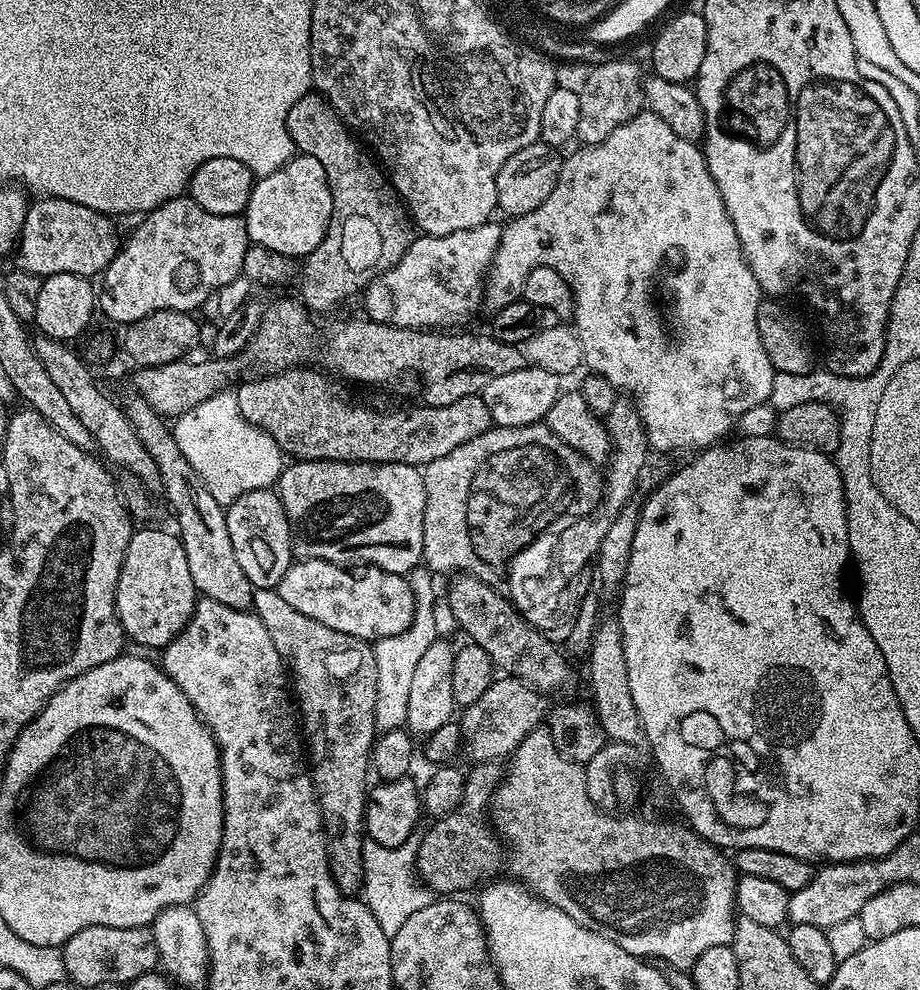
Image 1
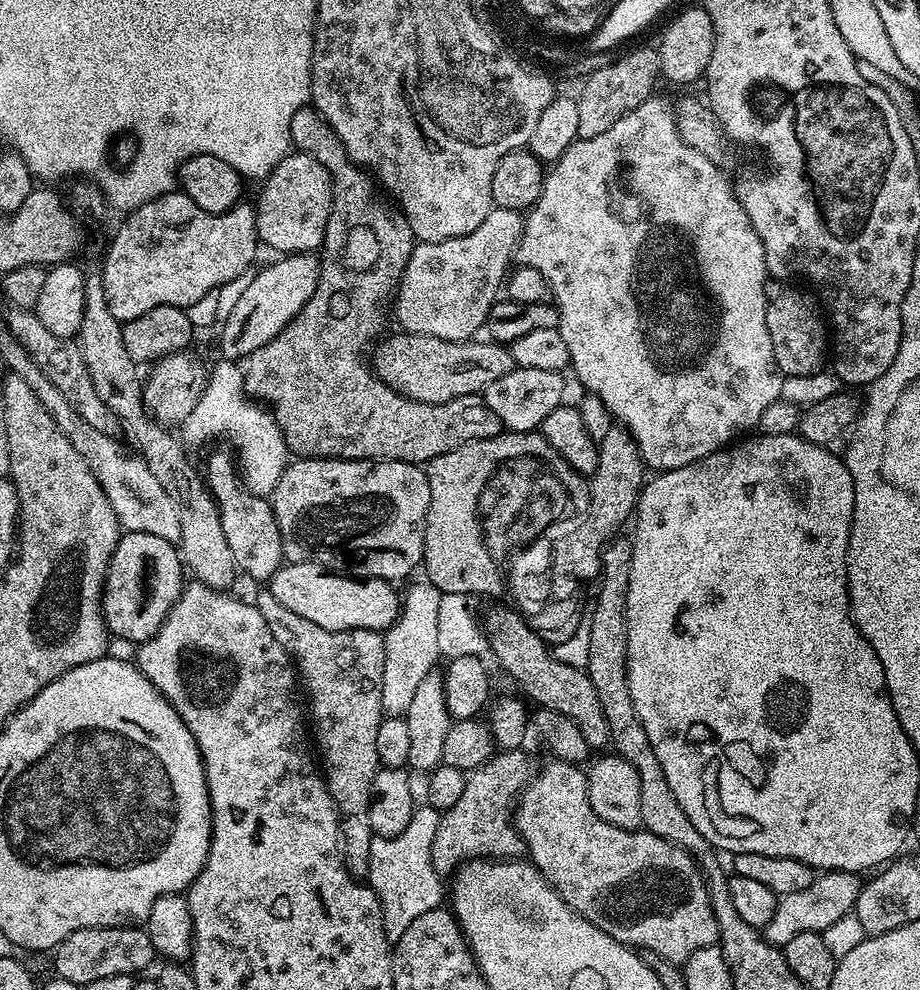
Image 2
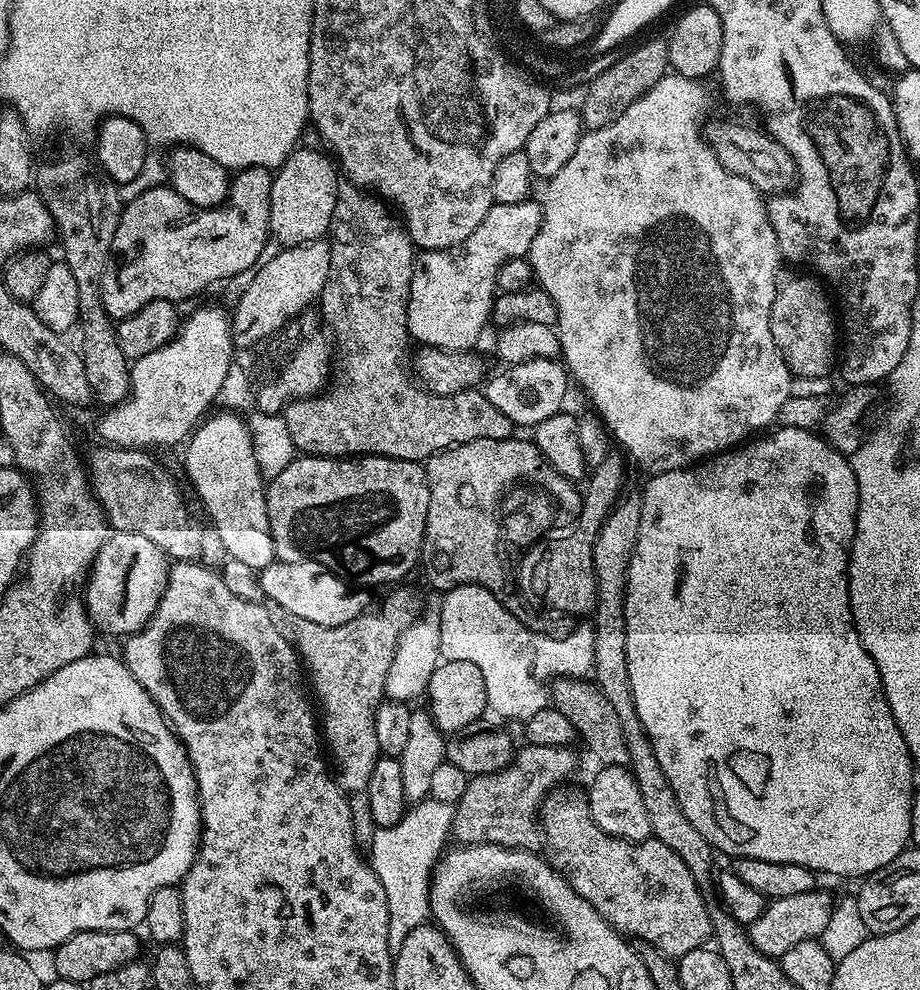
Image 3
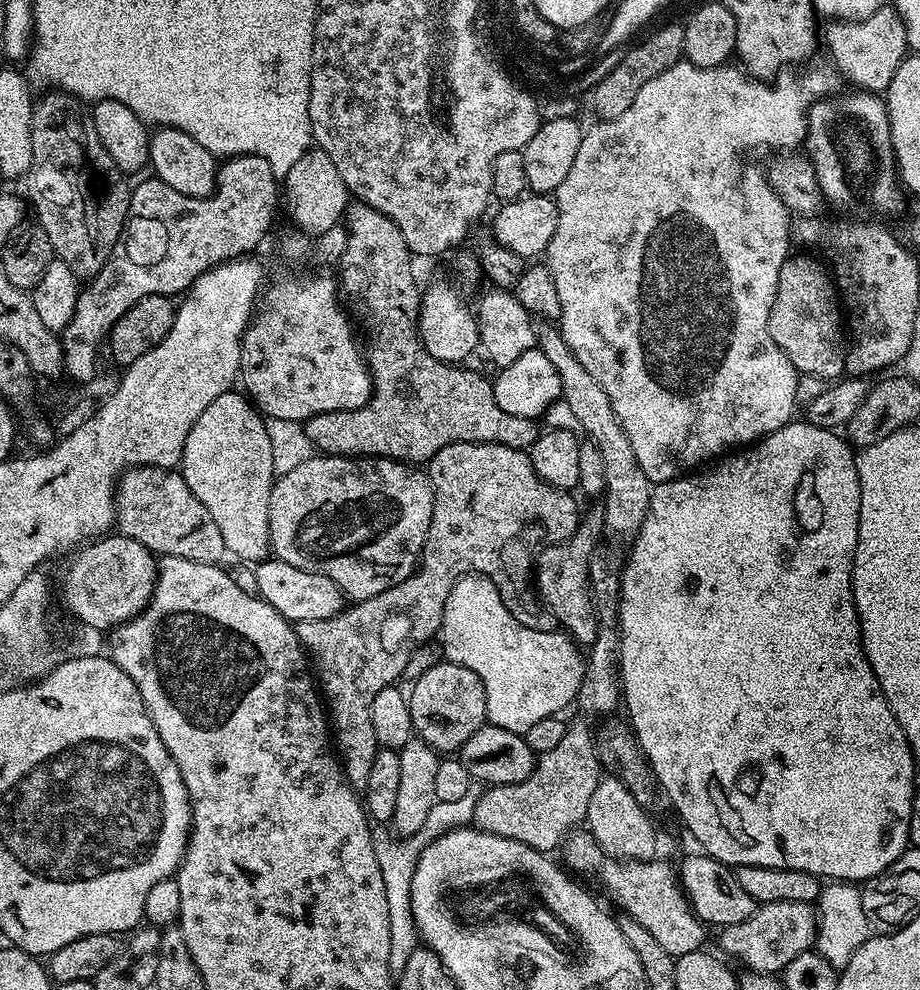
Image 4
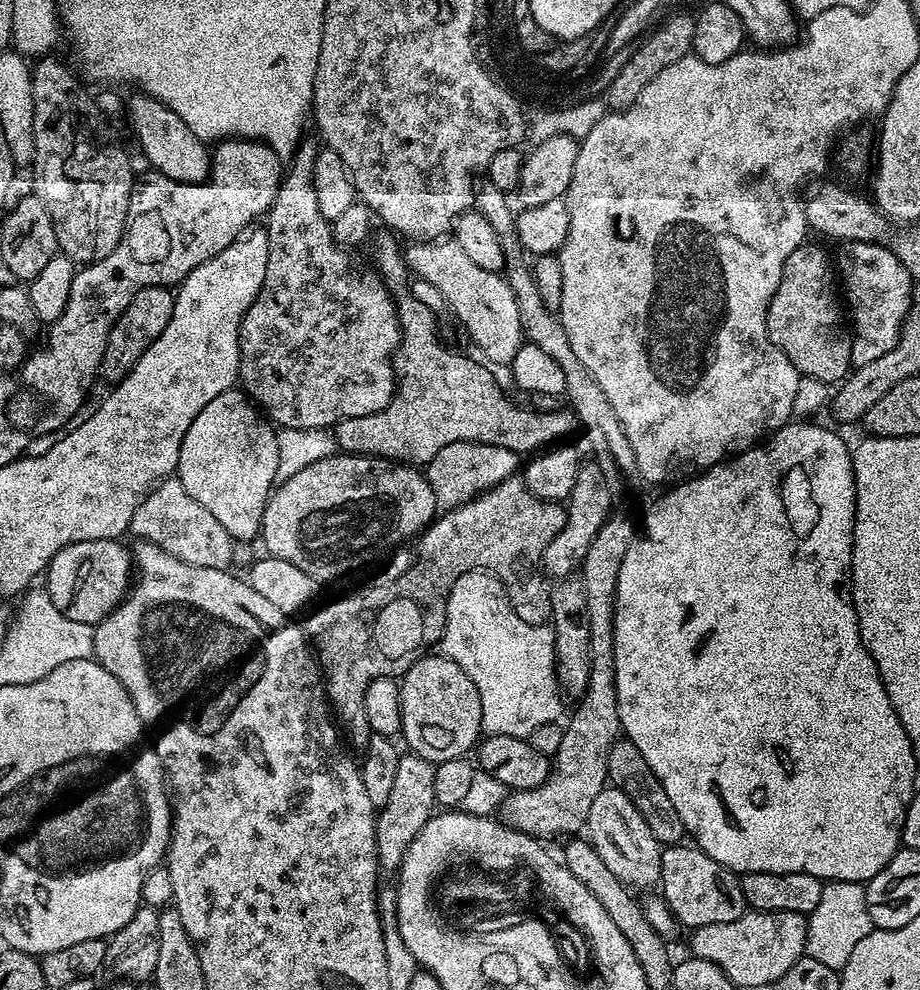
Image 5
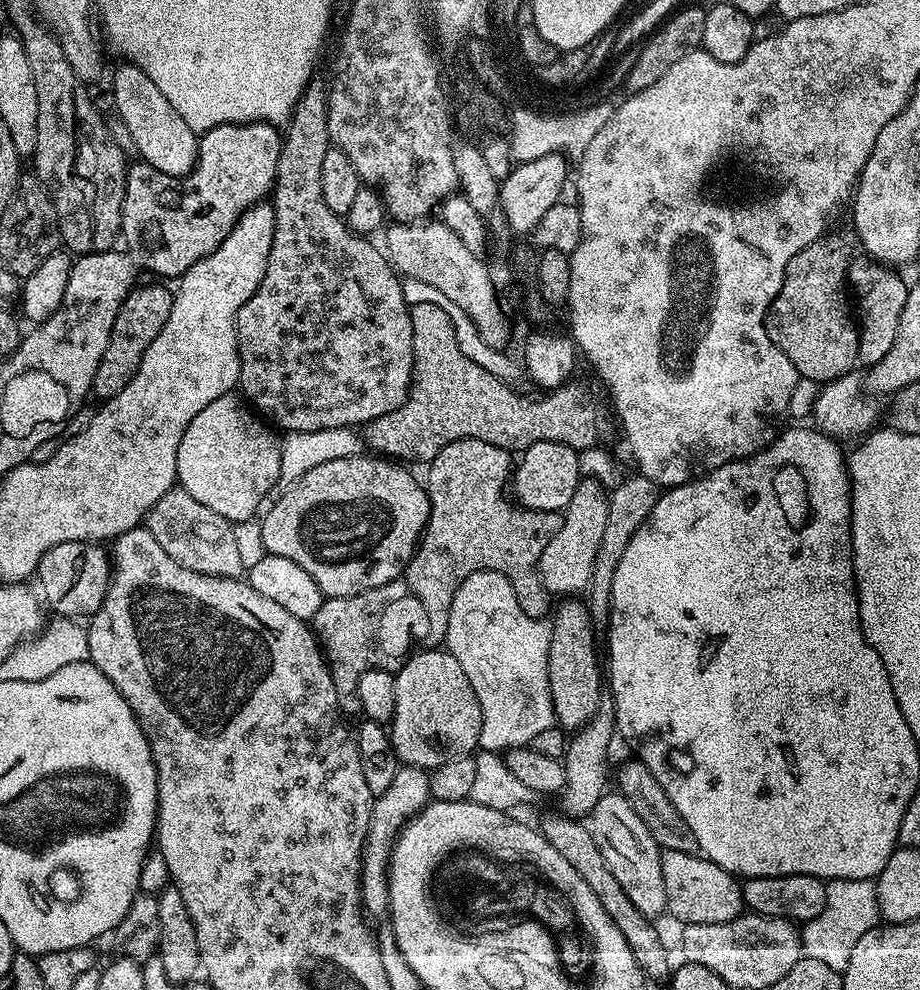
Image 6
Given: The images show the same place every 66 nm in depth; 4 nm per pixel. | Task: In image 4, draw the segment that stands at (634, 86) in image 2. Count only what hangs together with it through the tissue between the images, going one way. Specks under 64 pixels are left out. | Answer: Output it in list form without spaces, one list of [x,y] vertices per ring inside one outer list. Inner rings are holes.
[[[679,23],[677,25],[672,24],[669,28],[654,33],[649,40],[635,44],[633,43],[627,49],[622,62],[619,62],[618,66],[606,74],[590,91],[592,108],[597,112],[597,117],[600,120],[618,118],[618,114],[625,112],[629,108],[630,102],[634,102],[634,98],[638,98],[638,90],[642,90],[642,86],[646,86],[646,82],[650,82],[650,78],[662,74],[662,70],[666,70],[671,64],[677,63],[684,45],[684,29]]]

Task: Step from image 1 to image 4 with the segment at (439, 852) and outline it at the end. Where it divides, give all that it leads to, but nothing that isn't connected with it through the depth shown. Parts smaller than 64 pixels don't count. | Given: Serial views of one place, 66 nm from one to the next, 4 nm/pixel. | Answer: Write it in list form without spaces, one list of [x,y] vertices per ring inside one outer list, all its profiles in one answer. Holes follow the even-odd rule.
[[[568,724],[568,733],[554,750],[539,753],[532,774],[517,784],[494,784],[485,787],[470,820],[481,832],[514,838],[545,854],[559,849],[562,839],[576,823],[588,815],[590,794],[602,778],[602,765],[596,755],[593,729],[584,724]]]

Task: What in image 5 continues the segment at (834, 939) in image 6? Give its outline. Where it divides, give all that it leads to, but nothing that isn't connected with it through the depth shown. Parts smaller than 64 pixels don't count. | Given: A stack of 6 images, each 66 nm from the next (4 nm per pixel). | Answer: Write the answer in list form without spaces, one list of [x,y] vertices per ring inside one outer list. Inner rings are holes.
[[[833,880],[824,884],[822,899],[814,911],[807,913],[808,929],[804,951],[810,958],[815,958],[831,968],[842,970],[850,962],[850,953],[854,946],[874,930],[870,910],[866,906],[865,885],[845,880]]]

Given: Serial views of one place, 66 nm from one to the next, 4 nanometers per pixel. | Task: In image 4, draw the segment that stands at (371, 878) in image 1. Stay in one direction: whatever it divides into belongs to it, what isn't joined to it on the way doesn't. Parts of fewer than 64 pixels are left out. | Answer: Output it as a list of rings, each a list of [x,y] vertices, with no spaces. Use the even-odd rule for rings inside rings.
[[[463,800],[458,802],[437,802],[426,814],[419,832],[396,840],[375,841],[378,866],[382,870],[382,882],[386,882],[386,906],[390,910],[390,970],[394,974],[406,966],[413,949],[418,946],[416,919],[412,917],[412,882],[416,878],[421,855],[425,848],[443,834],[465,823],[470,808]]]

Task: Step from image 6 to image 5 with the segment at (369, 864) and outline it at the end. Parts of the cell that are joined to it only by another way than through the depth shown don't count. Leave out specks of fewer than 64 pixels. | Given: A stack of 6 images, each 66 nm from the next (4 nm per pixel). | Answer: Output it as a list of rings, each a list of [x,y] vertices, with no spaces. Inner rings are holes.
[[[401,755],[390,798],[386,798],[376,814],[376,863],[383,871],[385,868],[386,871],[395,873],[399,869],[410,842],[414,842],[418,830],[422,830],[422,826],[426,826],[426,822],[434,814],[437,807],[434,798],[435,769],[436,765],[426,758]]]

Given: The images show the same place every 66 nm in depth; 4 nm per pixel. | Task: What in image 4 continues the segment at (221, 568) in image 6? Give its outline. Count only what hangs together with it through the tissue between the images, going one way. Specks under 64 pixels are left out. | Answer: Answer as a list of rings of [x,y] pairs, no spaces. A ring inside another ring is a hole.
[[[155,466],[129,467],[116,481],[114,499],[114,524],[119,535],[137,540],[157,557],[177,556],[203,564],[220,564],[226,556],[222,534],[214,526],[210,510],[194,498],[179,471]]]

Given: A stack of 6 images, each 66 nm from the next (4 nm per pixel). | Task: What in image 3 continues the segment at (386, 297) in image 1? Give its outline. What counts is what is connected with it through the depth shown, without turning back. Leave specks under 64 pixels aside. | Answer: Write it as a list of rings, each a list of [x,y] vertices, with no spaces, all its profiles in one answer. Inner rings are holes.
[[[535,199],[522,202],[493,203],[491,210],[482,222],[455,248],[424,250],[415,257],[412,266],[412,281],[408,295],[408,335],[417,345],[430,348],[443,348],[446,352],[467,352],[475,349],[484,327],[489,327],[492,314],[492,301],[498,295],[496,279],[505,260],[519,260],[527,257],[532,240],[542,226],[544,209]]]

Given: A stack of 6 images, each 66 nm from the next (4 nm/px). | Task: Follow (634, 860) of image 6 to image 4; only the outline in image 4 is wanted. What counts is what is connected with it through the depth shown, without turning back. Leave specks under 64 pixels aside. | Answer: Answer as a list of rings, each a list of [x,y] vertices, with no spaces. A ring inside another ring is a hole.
[[[608,774],[594,786],[594,794],[590,794],[586,828],[609,853],[624,858],[648,858],[655,853],[652,851],[656,848],[656,832],[651,818],[644,812],[647,812],[645,805],[637,802],[627,785],[615,774]]]

